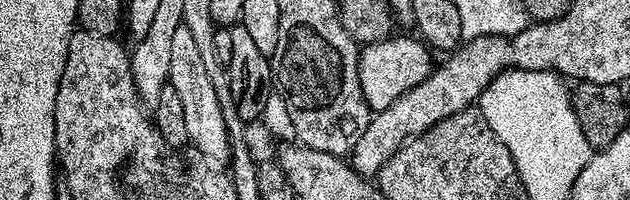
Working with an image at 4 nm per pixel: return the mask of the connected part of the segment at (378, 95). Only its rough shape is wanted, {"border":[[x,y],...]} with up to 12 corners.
{"border":[[420,39],[366,44],[357,65],[374,113],[419,86],[435,67]]}

